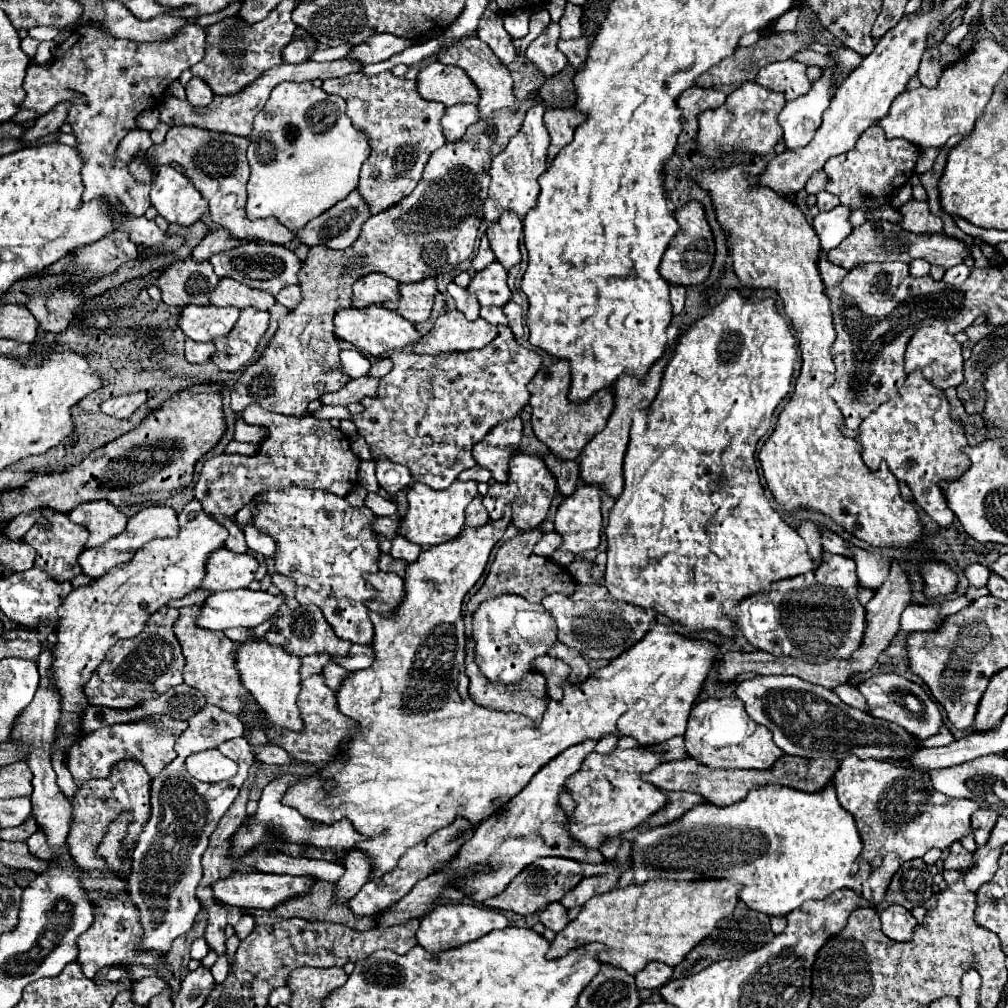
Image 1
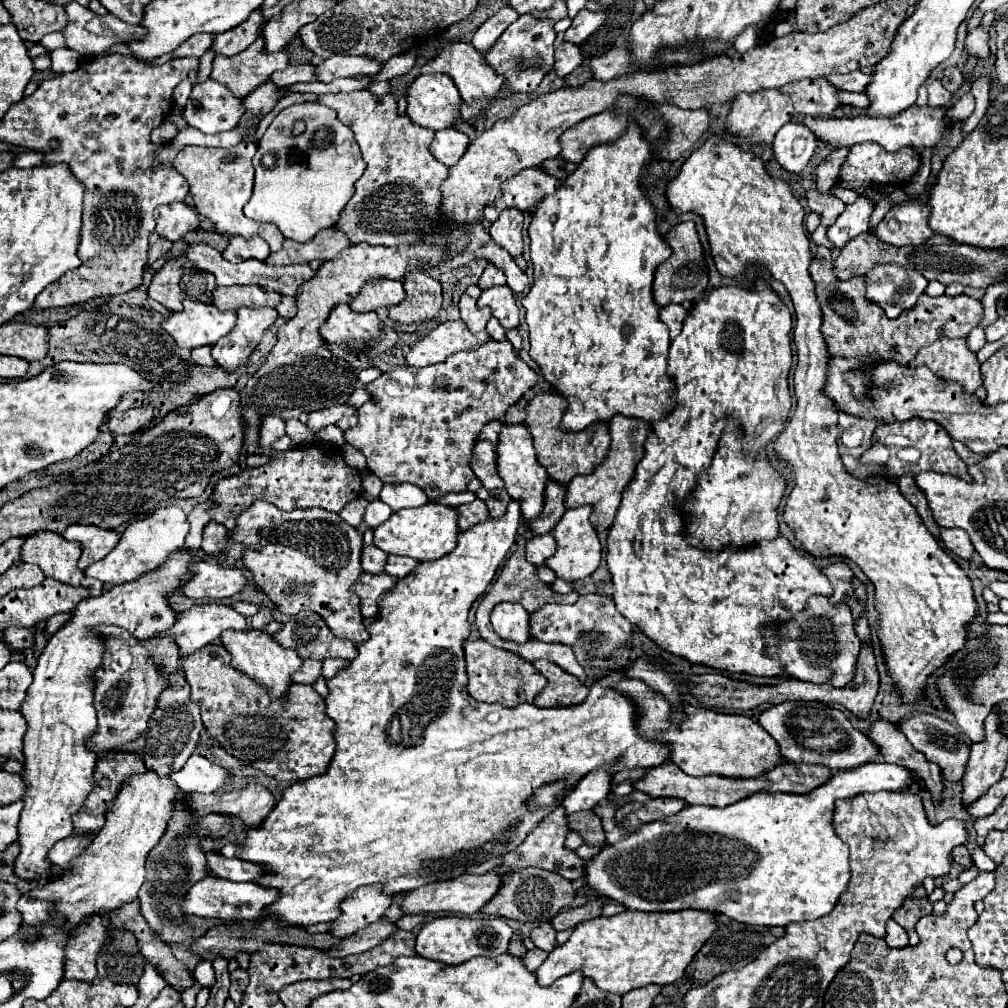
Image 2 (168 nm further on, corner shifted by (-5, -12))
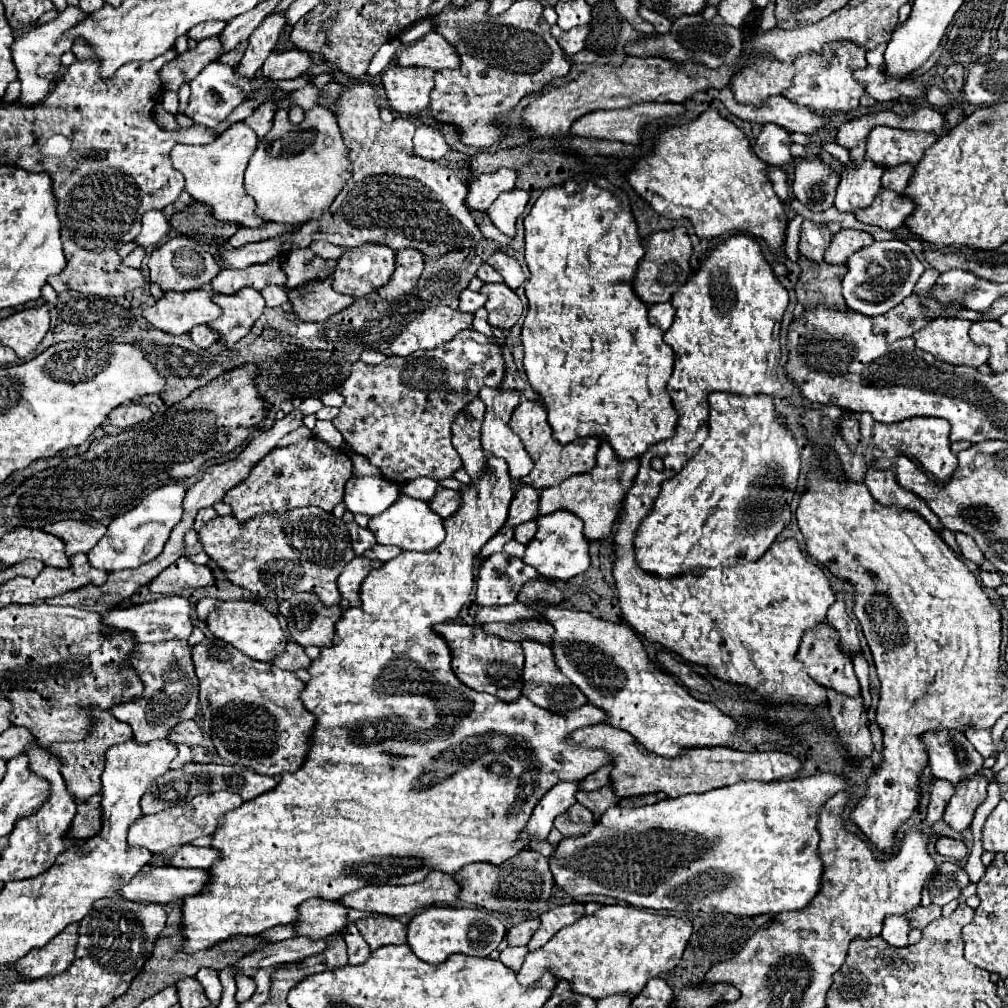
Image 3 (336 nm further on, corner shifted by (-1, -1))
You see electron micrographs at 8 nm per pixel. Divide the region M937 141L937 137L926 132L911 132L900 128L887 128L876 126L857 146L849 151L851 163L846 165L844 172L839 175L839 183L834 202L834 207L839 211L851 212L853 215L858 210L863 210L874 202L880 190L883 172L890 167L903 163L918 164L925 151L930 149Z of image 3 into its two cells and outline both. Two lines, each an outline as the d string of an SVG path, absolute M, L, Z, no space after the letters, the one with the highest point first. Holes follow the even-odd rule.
M876 126L865 138L865 158L885 169L903 163L916 165L936 141L934 133Z
M865 141L851 148L849 153L851 163L839 175L834 207L854 215L858 210L870 206L878 197L885 167L865 158Z

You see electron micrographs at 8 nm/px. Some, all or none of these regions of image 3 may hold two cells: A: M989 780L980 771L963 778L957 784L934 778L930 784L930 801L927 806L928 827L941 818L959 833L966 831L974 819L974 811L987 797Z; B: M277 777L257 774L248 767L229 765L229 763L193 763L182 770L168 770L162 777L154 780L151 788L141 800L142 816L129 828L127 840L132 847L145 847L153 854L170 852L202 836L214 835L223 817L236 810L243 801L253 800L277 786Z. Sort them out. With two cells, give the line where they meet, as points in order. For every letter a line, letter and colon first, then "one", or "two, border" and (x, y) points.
A: two, border (955, 785), (953, 793), (943, 809), (943, 817)
B: two, border (243, 800), (237, 793), (228, 790), (200, 793), (186, 802), (165, 807), (145, 815)

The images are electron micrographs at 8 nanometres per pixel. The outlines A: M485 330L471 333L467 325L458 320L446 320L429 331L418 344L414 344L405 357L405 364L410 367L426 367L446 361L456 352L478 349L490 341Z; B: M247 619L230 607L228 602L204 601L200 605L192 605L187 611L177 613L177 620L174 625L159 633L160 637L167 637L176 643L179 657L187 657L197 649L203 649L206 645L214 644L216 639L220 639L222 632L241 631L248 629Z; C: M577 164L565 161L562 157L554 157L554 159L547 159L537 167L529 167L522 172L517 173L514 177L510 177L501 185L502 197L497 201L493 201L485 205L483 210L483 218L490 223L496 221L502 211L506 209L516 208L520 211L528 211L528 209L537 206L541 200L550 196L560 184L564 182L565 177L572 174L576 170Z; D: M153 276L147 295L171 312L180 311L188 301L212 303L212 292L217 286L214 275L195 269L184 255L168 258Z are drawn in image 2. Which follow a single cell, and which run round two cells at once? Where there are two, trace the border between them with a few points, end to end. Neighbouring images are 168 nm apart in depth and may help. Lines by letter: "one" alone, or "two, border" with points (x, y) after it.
A: one
B: one
C: two, border (539, 166), (550, 174), (561, 182)
D: one

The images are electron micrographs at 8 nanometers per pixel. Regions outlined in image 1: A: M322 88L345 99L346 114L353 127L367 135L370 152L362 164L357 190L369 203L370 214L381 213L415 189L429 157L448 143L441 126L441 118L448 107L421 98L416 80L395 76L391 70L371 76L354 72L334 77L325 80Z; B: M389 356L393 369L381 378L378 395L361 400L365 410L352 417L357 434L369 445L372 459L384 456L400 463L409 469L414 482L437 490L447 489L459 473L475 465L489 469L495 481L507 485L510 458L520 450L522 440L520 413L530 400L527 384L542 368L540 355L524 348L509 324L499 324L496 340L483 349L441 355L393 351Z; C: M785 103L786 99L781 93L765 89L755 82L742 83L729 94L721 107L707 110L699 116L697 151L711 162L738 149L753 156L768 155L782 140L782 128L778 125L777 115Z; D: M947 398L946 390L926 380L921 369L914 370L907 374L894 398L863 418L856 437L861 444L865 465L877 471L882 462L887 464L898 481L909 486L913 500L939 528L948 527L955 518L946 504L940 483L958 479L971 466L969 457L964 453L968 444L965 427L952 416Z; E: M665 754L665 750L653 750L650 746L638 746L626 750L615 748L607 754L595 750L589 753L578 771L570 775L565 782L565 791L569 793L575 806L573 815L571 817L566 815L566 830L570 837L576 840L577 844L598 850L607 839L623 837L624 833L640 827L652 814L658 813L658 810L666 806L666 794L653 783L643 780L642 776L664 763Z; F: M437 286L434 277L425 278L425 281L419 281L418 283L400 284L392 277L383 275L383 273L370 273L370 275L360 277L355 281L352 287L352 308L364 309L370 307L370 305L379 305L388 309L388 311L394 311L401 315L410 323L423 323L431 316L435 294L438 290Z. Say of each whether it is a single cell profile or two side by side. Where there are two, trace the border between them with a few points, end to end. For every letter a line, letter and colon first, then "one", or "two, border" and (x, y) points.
A: one
B: two, border (519, 416), (503, 420), (494, 425), (472, 448), (472, 456), (476, 464)
C: one
D: one
E: one
F: two, border (400, 284), (397, 299), (388, 300), (381, 305)

